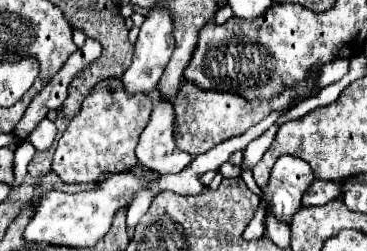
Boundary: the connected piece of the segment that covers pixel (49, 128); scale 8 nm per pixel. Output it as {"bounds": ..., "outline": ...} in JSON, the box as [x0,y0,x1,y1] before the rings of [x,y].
{"bounds":[27,118,55,152],"outline":[[[45,118],[41,120],[41,124],[31,132],[31,136],[27,138],[29,144],[35,148],[35,152],[43,152],[43,150],[49,150],[53,146],[53,140],[55,140],[55,124]]]}

